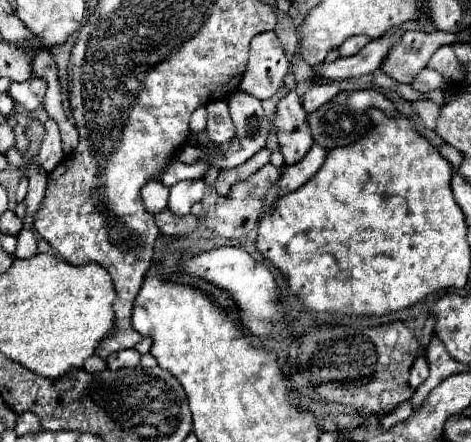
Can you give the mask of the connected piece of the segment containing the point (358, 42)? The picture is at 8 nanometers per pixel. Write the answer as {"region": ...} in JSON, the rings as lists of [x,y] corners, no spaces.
{"region":[[[353,36],[353,38],[345,40],[345,44],[339,46],[341,56],[353,56],[353,54],[357,54],[367,42],[369,42],[369,38],[365,38],[365,36]]]}

